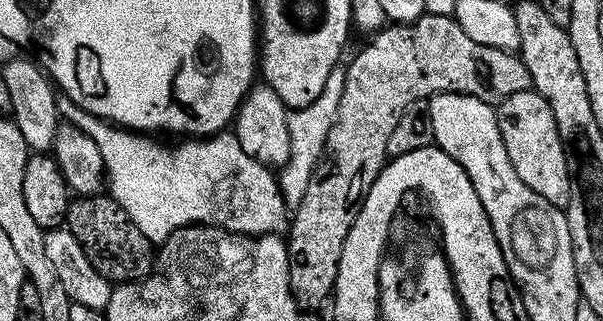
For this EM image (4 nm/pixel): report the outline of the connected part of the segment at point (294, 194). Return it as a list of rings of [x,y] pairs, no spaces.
[[[339,64],[332,68],[328,74],[324,90],[310,106],[303,109],[293,110],[288,115],[290,154],[285,164],[279,169],[277,179],[281,188],[282,199],[285,200],[287,209],[293,210],[298,207],[304,198],[305,189],[308,188],[308,180],[322,157],[323,148],[327,142],[328,132],[335,122],[336,110],[339,108],[344,82],[346,80],[346,66]]]

